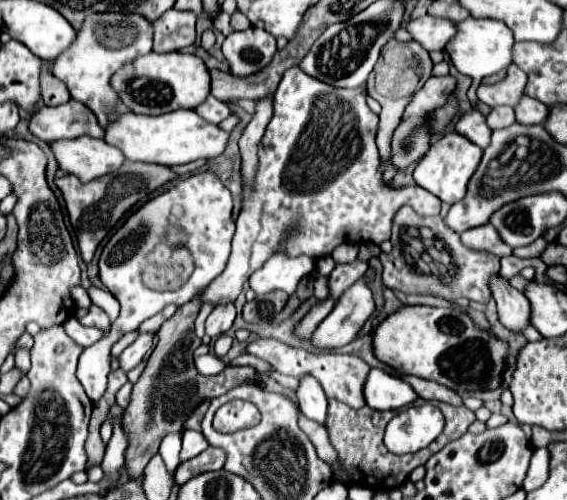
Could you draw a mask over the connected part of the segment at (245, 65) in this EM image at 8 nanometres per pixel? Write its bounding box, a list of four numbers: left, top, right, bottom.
[222,27,276,77]

